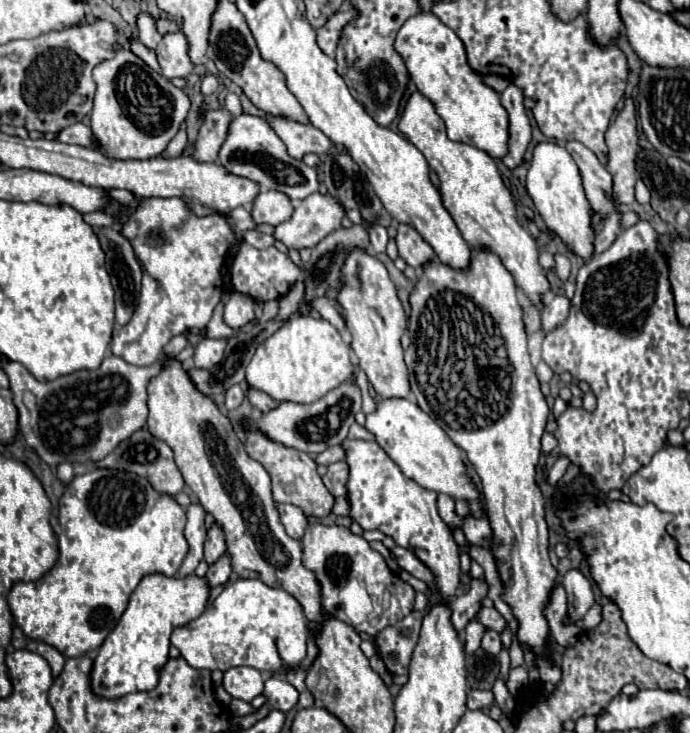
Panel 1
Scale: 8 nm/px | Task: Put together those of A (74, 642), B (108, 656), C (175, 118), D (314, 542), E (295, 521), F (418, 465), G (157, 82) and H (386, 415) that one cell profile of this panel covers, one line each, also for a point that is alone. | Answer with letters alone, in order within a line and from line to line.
A
B
C G
D
E
F H

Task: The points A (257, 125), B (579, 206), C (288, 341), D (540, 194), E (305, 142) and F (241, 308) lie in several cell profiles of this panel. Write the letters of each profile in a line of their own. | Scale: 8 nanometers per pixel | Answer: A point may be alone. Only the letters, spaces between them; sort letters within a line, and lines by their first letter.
A
B D
C
E
F

